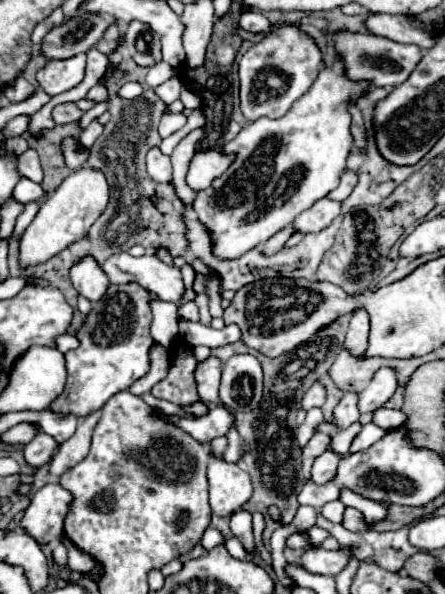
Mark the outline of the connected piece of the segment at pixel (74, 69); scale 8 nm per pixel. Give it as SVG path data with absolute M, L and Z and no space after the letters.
M85 53L69 57L69 59L51 59L43 69L37 73L39 87L47 95L59 95L83 81L85 71Z

